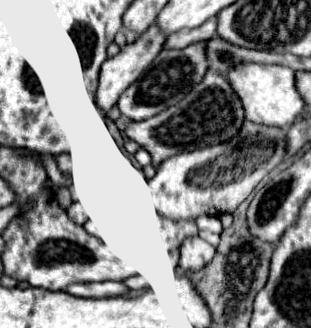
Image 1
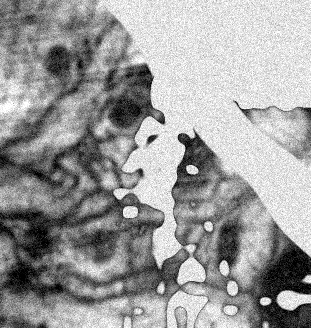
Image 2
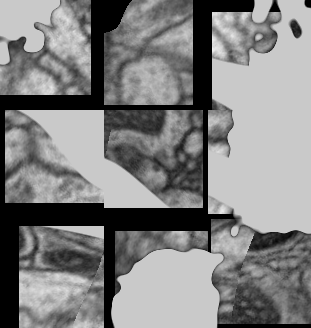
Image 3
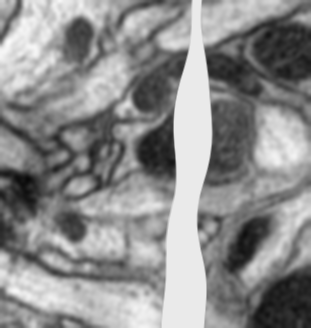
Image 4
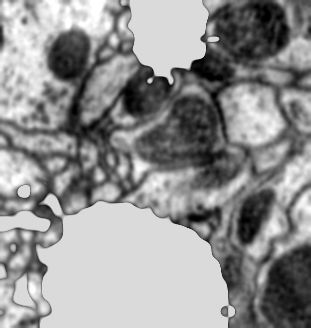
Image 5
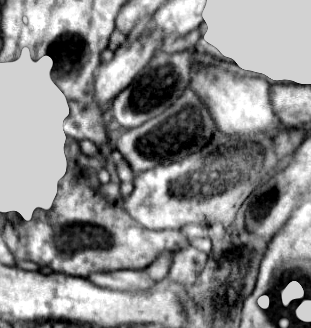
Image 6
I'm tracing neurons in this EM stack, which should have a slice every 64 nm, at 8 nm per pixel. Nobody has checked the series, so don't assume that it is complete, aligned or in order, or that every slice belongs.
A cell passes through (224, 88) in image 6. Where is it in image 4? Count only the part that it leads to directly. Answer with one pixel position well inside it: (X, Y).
(282, 145)

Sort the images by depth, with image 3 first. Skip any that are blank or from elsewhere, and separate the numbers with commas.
3, 2, 4, 5, 1, 6

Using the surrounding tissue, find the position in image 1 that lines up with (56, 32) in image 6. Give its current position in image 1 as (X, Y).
(71, 22)

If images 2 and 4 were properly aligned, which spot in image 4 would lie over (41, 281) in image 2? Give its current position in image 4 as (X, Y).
(17, 246)

